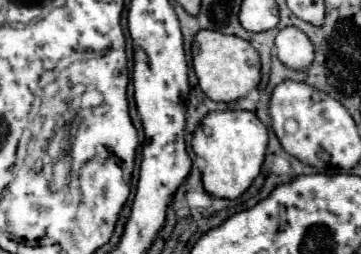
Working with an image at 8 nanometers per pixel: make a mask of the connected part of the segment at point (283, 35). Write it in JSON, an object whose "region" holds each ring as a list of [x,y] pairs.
{"region":[[[288,25],[276,35],[276,55],[284,65],[292,69],[302,69],[312,63],[314,47],[304,31]]]}

